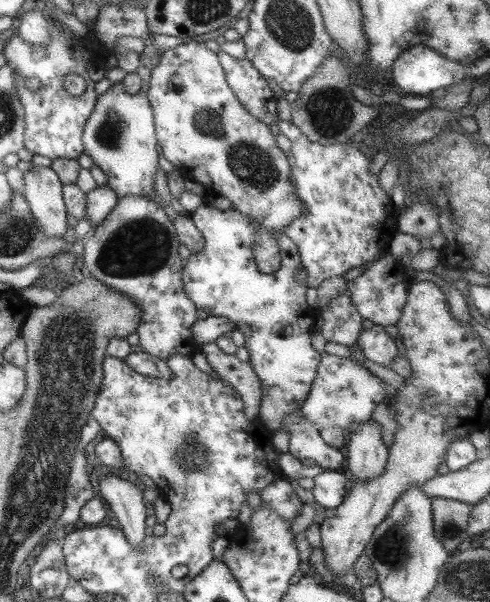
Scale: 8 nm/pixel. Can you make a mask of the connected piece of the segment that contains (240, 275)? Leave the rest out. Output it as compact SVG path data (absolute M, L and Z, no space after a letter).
M198 206L189 219L200 232L203 240L202 249L189 254L186 263L182 262L181 280L183 291L194 303L198 310L204 310L208 317L223 317L234 323L242 332L244 348L249 354L249 363L261 385L261 399L259 400L258 419L260 425L270 433L275 433L281 422L297 408L301 408L310 392L312 381L316 377L317 366L321 355L310 345L310 335L313 334L316 312L304 301L307 286L296 279L296 272L303 269L296 246L285 235L272 235L278 244L281 263L270 274L258 272L253 256L254 229L252 225L232 208L219 211L214 207Z

